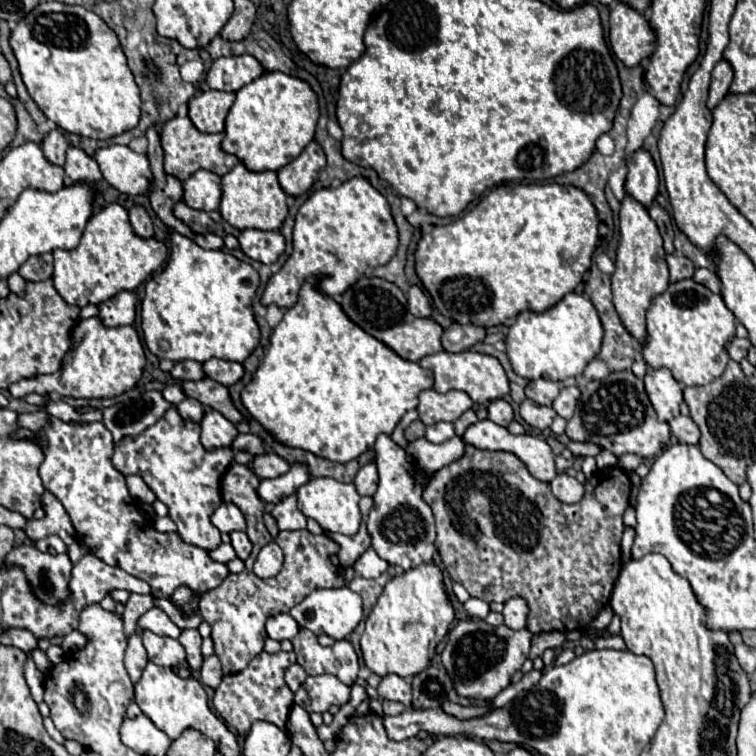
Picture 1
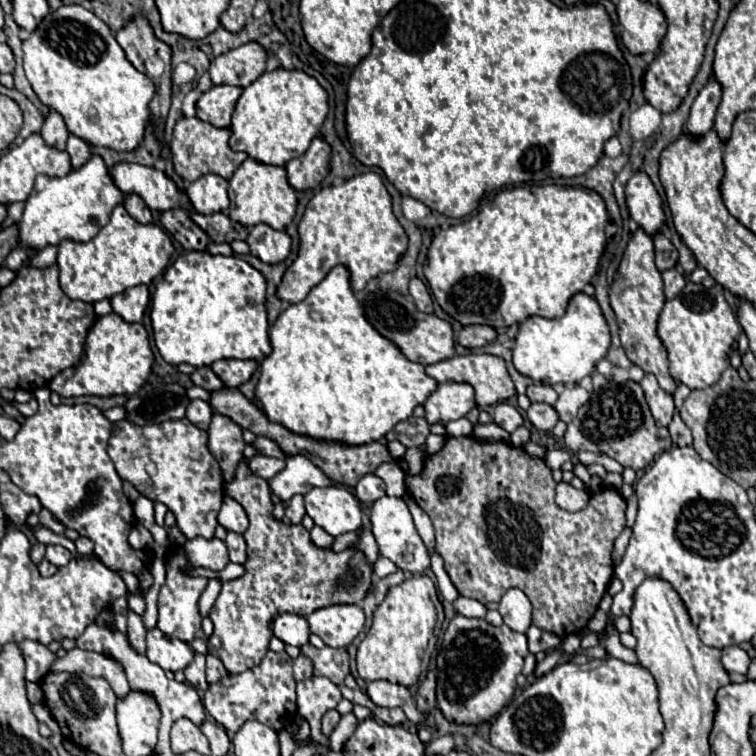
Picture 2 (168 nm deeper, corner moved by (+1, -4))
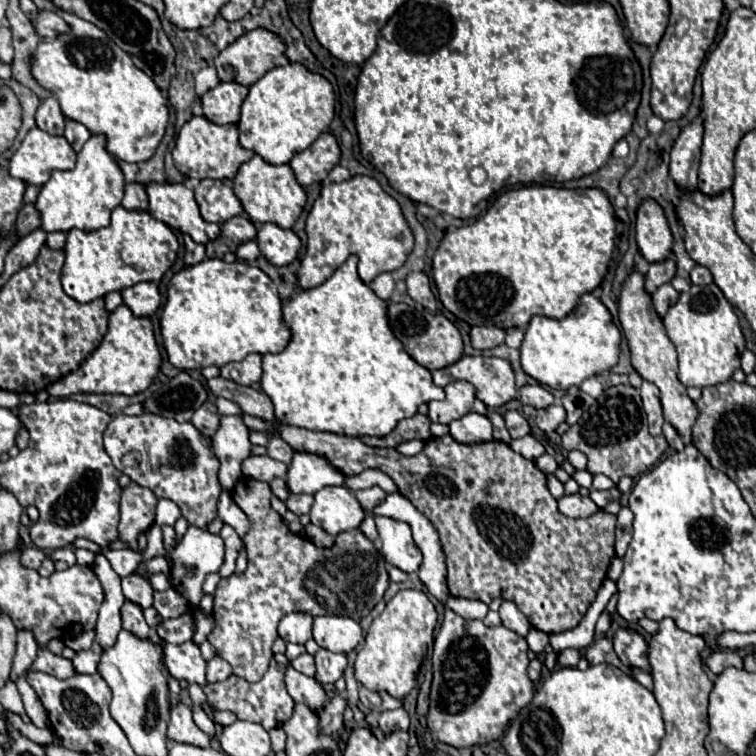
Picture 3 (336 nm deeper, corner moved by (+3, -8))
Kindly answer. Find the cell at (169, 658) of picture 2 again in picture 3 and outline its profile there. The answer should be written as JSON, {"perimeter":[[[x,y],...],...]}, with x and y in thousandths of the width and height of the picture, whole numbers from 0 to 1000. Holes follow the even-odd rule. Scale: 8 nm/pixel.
{"perimeter":[[[246,848],[243,853],[217,851],[217,880],[233,898],[262,903],[265,909],[272,906],[272,874],[254,848]]]}

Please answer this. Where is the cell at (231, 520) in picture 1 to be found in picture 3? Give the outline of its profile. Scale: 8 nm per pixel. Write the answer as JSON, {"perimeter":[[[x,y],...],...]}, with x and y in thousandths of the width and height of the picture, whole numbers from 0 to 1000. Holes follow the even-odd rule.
{"perimeter":[[[296,649],[296,652],[291,655],[288,684],[291,684],[296,692],[307,694],[310,702],[312,702],[317,710],[323,710],[323,708],[328,705],[328,700],[331,700],[331,689],[328,689],[328,684],[325,684],[325,679],[307,663],[307,657],[304,657],[302,649]]]}

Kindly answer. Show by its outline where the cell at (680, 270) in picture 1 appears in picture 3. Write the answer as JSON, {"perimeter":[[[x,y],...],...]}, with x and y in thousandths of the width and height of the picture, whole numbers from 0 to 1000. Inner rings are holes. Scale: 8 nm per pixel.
{"perimeter":[[[886,374],[870,380],[870,382],[862,388],[862,401],[865,401],[865,409],[868,409],[868,414],[870,414],[873,419],[878,419],[881,411],[884,411],[894,398],[897,398],[897,385],[894,385]]]}

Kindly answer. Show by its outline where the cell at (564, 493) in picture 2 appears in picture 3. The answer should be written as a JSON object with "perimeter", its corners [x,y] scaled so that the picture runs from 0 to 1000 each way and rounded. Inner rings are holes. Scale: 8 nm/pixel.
{"perimeter":[[[746,655],[738,663],[738,671],[749,684],[780,684],[791,676],[788,665],[780,657],[770,655]]]}

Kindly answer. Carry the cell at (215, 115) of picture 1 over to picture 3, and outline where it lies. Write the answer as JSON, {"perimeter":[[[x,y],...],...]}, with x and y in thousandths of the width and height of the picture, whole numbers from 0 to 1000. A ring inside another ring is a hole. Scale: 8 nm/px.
{"perimeter":[[[288,110],[272,126],[267,126],[270,155],[280,163],[299,165],[315,163],[317,157],[317,139],[328,126],[328,115],[317,110]]]}

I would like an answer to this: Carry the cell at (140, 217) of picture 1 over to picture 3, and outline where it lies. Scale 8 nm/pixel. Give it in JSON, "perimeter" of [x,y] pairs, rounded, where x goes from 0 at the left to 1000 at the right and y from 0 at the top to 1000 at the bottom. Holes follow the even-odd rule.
{"perimeter":[[[169,242],[167,245],[167,255],[161,263],[161,274],[167,276],[196,276],[196,258],[193,258],[193,247],[188,242]]]}

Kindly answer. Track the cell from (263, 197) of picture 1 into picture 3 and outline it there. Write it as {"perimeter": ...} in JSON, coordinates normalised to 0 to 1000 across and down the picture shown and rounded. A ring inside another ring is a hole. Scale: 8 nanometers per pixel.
{"perimeter":[[[336,205],[331,213],[325,213],[315,231],[310,234],[310,255],[320,266],[323,279],[331,284],[331,290],[339,298],[347,295],[365,295],[376,303],[384,303],[389,292],[397,287],[402,269],[405,269],[405,253],[392,239],[389,226],[384,218],[357,218],[344,205]]]}

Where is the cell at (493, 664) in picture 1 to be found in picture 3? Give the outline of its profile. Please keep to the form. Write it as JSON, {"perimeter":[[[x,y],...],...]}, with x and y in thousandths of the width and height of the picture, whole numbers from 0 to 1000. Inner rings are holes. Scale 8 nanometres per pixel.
{"perimeter":[[[590,803],[585,829],[574,845],[571,864],[571,917],[569,917],[569,940],[563,948],[563,959],[569,972],[590,985],[603,991],[640,985],[656,980],[667,972],[669,962],[683,951],[688,938],[693,938],[704,927],[706,903],[698,896],[698,852],[693,843],[685,843],[669,829],[643,829],[632,819],[611,819],[595,803]]]}

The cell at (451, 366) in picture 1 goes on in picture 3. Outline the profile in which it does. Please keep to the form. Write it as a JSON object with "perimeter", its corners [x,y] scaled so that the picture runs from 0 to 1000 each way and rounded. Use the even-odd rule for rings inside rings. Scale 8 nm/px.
{"perimeter":[[[619,472],[579,488],[571,493],[574,507],[590,512],[598,504],[614,501],[630,512],[630,522],[646,538],[661,538],[685,525],[680,507],[680,488],[669,475],[661,472]]]}

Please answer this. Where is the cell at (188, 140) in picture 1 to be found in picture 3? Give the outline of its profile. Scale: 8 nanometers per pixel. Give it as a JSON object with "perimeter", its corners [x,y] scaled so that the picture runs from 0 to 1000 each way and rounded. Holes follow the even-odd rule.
{"perimeter":[[[254,155],[243,163],[233,184],[233,197],[228,200],[235,226],[254,237],[310,237],[315,221],[333,210],[333,205],[333,200],[315,189],[315,165],[286,165],[272,155]]]}

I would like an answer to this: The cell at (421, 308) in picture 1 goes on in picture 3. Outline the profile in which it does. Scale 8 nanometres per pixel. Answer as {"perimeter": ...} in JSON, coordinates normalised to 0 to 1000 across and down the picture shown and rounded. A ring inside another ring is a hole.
{"perimeter":[[[550,358],[550,361],[542,361],[537,366],[537,377],[540,377],[540,390],[556,401],[558,406],[569,409],[569,411],[577,411],[577,393],[571,388],[571,380],[569,380],[569,369],[561,358]]]}

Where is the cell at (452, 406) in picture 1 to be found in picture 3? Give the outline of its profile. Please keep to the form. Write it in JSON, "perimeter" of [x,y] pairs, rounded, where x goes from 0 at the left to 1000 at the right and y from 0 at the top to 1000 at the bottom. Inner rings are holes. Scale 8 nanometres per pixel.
{"perimeter":[[[598,504],[587,512],[587,517],[590,517],[590,528],[566,533],[566,538],[569,538],[566,552],[574,560],[593,562],[593,560],[614,552],[622,544],[622,538],[630,528],[630,517],[627,517],[624,507],[619,507],[619,504]]]}

